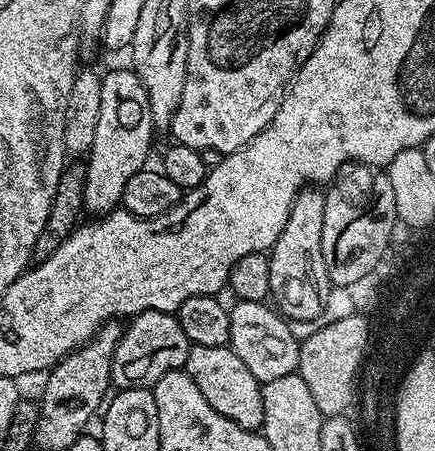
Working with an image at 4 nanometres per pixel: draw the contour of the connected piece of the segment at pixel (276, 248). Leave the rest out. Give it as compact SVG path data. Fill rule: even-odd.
M321 188L301 189L288 211L288 223L284 223L284 231L280 231L276 243L268 251L270 297L278 312L294 323L317 322L325 314L326 300L332 288L320 247L320 235L324 235L325 202L326 195Z

